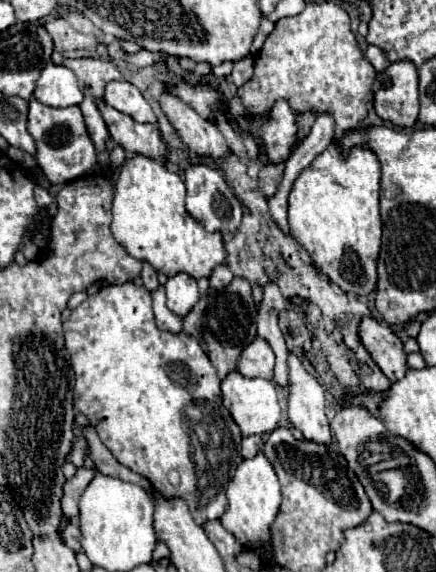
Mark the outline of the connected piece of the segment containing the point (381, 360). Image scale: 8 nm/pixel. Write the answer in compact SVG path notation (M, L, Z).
M373 316L365 318L365 322L361 322L361 340L365 342L369 354L373 354L373 360L381 372L391 382L397 382L405 376L409 370L407 352L403 350L399 336L387 324L375 320Z

